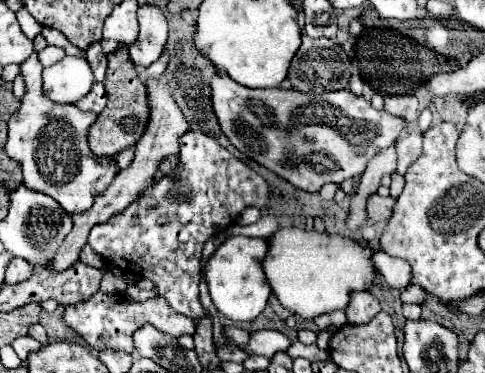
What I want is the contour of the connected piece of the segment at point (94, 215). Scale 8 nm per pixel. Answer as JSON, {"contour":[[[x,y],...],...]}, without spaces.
{"contour":[[[162,75],[160,81],[146,81],[146,87],[148,87],[148,99],[150,99],[150,121],[148,121],[148,127],[146,127],[144,135],[136,143],[136,157],[134,157],[132,165],[122,169],[122,173],[116,175],[112,185],[108,185],[108,189],[100,197],[96,197],[96,203],[92,205],[92,209],[88,209],[84,213],[74,213],[72,215],[74,227],[68,233],[66,241],[62,241],[60,249],[56,251],[56,257],[52,257],[52,261],[48,261],[46,269],[60,273],[60,271],[70,269],[72,265],[76,265],[80,261],[80,249],[86,245],[90,229],[96,223],[108,221],[112,215],[124,211],[132,201],[136,201],[136,197],[140,197],[140,193],[144,193],[144,189],[154,181],[158,165],[170,153],[178,153],[180,151],[180,137],[188,131],[188,125],[186,125],[186,119],[182,117],[178,105],[174,103],[174,97],[172,97],[172,93],[168,89],[166,75]]]}

